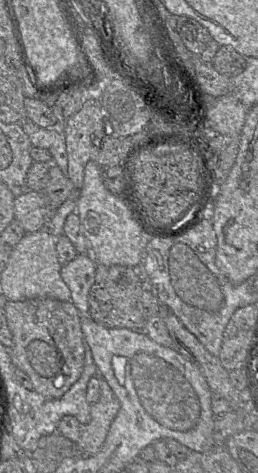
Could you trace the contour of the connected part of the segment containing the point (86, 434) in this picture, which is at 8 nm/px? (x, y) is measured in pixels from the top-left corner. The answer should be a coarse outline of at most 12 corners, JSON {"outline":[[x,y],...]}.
{"outline":[[98,370],[100,397],[76,442],[83,456],[101,449],[120,409]]}

